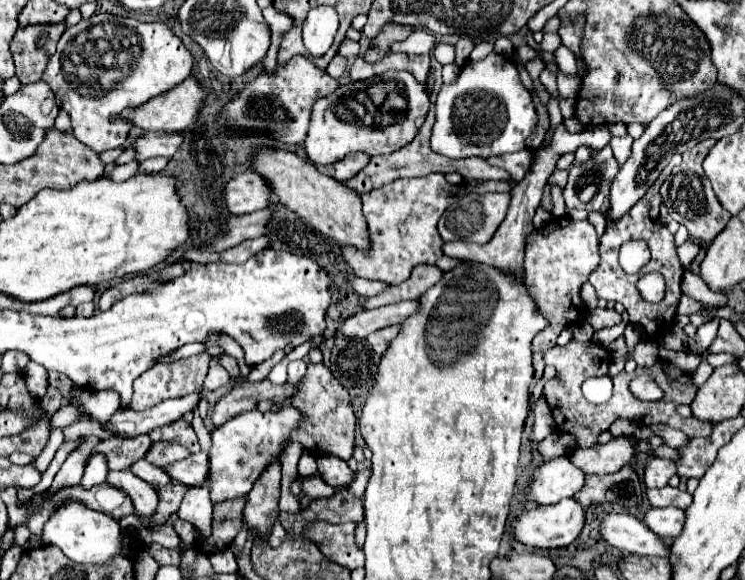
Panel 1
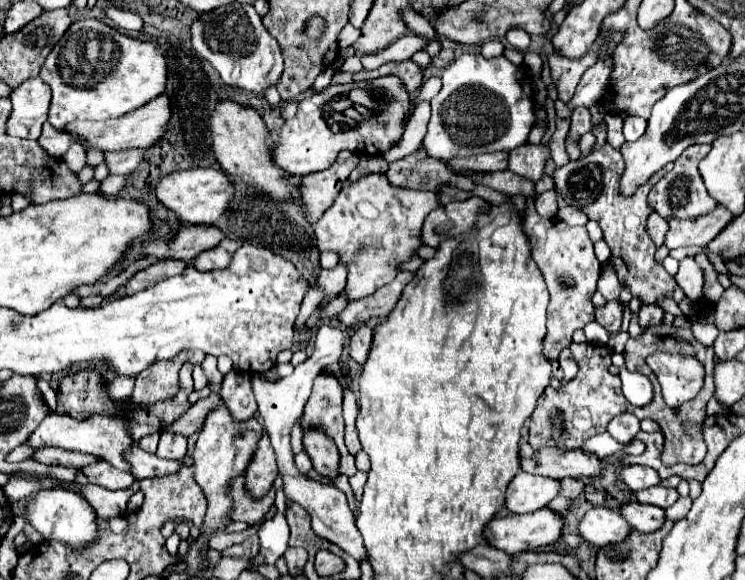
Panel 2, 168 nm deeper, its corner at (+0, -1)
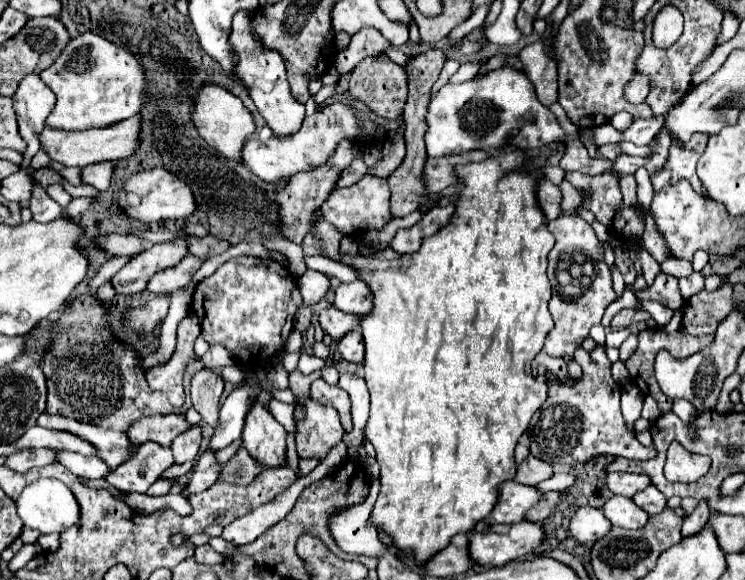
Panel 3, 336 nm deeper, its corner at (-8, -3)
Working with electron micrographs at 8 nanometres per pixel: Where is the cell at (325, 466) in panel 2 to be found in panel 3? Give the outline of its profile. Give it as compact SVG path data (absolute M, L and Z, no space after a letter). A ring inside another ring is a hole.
M307 400L305 408L305 420L297 422L297 452L301 458L323 460L329 450L343 440L345 430L339 422L339 412L315 400Z

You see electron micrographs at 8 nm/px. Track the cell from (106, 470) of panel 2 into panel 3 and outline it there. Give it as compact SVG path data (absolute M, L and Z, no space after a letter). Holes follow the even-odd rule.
M59 452L57 462L63 464L69 472L75 476L85 476L85 478L105 478L111 474L111 468L97 456L83 456L75 452Z

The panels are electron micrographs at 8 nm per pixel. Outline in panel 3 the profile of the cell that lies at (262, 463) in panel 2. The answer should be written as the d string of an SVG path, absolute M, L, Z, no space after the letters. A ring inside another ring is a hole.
M259 402L253 404L251 416L247 416L247 424L243 428L243 446L251 454L251 458L269 468L281 468L287 464L287 448L285 428L273 418L269 410L265 410Z

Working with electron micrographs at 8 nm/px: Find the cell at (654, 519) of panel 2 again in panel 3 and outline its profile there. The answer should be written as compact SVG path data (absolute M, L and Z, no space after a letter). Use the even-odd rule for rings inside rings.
M613 496L611 500L605 502L603 512L607 514L607 518L613 522L613 526L621 526L621 528L643 528L649 522L649 514L639 508L631 498L623 498L623 496Z

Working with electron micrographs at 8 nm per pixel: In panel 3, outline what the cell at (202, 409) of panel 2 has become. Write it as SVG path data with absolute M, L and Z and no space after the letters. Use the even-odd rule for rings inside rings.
M169 414L169 416L149 416L143 420L137 420L129 430L127 436L139 446L147 440L155 440L163 446L169 446L173 438L185 430L189 430L191 424L187 422L185 414Z

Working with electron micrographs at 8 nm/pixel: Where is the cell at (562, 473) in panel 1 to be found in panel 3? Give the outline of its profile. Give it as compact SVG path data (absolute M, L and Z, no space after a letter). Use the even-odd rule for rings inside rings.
M509 480L499 490L499 502L493 508L493 512L487 516L485 522L489 524L515 524L521 522L527 514L527 510L543 500L545 492L541 492L535 486L525 486L515 480Z

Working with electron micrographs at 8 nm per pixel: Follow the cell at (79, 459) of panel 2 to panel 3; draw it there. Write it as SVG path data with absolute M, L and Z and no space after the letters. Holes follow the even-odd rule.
M27 450L27 452L19 452L15 456L9 456L5 466L9 466L11 470L23 472L23 470L31 470L35 466L47 466L51 462L55 462L57 452L55 450Z

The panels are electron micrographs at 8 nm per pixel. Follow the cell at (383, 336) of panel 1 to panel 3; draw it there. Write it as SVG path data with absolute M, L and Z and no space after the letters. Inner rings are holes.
M359 330L343 336L343 340L339 342L337 348L341 352L341 358L345 358L347 362L361 364L365 360L365 342L363 342L363 334Z

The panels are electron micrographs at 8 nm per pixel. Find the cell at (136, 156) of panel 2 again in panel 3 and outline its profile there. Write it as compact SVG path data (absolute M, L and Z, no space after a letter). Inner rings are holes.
M113 162L91 164L91 166L85 166L83 168L83 182L93 184L99 190L109 190L113 172L115 172L115 164Z

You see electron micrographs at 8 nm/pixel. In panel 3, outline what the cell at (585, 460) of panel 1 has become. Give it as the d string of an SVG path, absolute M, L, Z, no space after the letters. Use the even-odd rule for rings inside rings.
M527 456L519 466L517 466L517 476L515 476L515 482L521 482L521 484L529 484L529 486L535 486L547 478L553 476L553 464L545 462L545 460L539 460L539 458L533 458L533 456Z

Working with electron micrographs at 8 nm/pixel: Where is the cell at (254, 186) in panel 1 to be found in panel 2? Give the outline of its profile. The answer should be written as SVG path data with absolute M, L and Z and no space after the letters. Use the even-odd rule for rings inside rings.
M197 168L197 170L179 170L171 172L159 178L157 186L153 188L157 194L157 200L183 224L213 224L221 214L229 210L229 202L233 200L233 186L223 170L215 168Z

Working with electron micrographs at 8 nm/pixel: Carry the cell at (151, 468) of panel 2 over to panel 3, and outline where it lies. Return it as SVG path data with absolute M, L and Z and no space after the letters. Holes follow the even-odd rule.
M43 412L37 420L39 426L45 428L57 428L57 430L67 430L73 432L77 436L83 436L87 442L95 444L95 448L99 448L99 458L103 462L107 462L109 468L119 468L121 464L125 464L131 456L135 456L135 452L139 450L125 432L115 432L115 430L107 430L107 428L97 428L95 424L83 424L77 422L73 418L63 418L59 414L47 414Z

